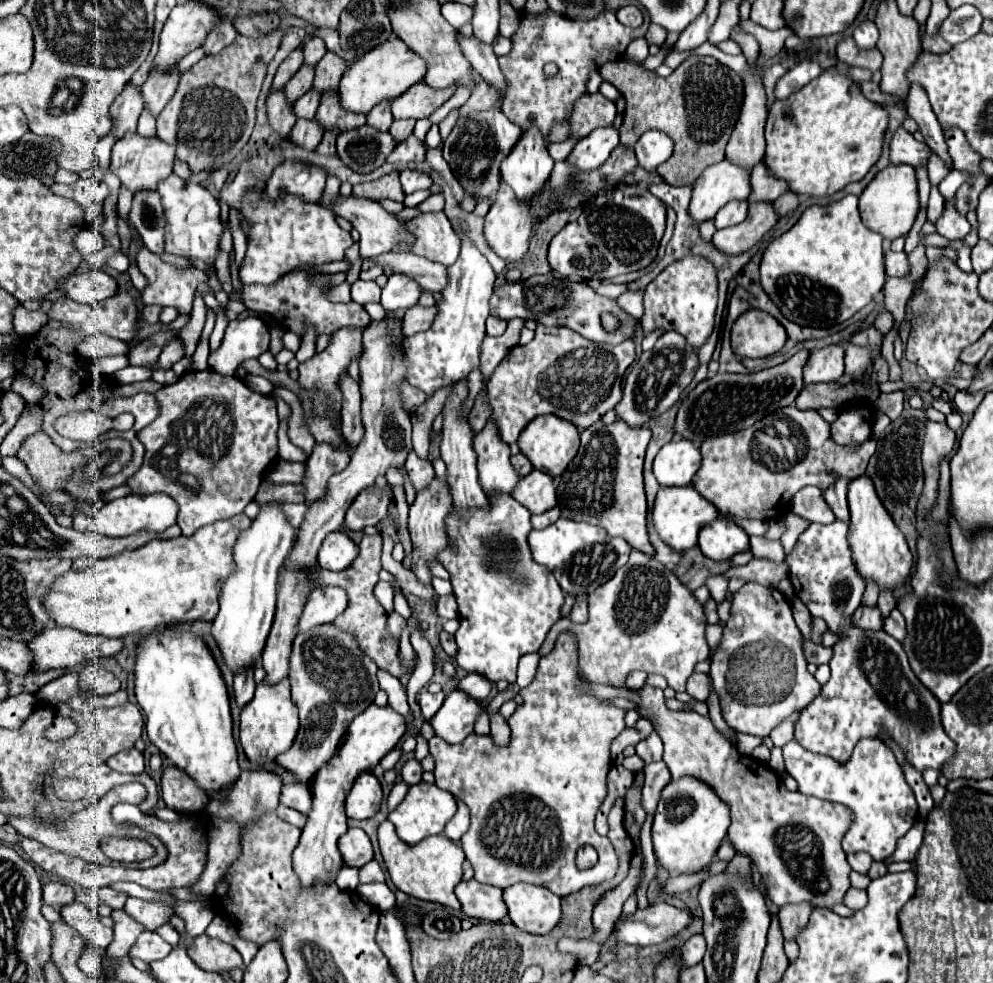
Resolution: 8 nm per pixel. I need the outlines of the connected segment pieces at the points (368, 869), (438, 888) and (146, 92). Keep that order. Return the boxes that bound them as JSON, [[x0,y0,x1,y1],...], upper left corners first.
[[360,859,384,883],[378,821,466,911],[142,65,180,117]]

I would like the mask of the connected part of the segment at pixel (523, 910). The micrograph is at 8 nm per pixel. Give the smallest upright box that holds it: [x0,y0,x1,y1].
[502,883,562,935]

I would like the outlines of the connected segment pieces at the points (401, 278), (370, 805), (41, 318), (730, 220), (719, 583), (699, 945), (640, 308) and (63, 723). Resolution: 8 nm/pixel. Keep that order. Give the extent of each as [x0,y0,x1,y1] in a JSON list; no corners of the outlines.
[[382,275,422,311],[346,773,382,819],[14,303,48,337],[716,201,748,229],[706,575,728,603],[680,935,706,967],[618,291,644,317],[44,715,78,741]]

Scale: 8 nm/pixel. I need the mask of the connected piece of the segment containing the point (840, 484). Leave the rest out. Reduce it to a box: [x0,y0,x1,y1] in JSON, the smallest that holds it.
[822,479,850,523]

